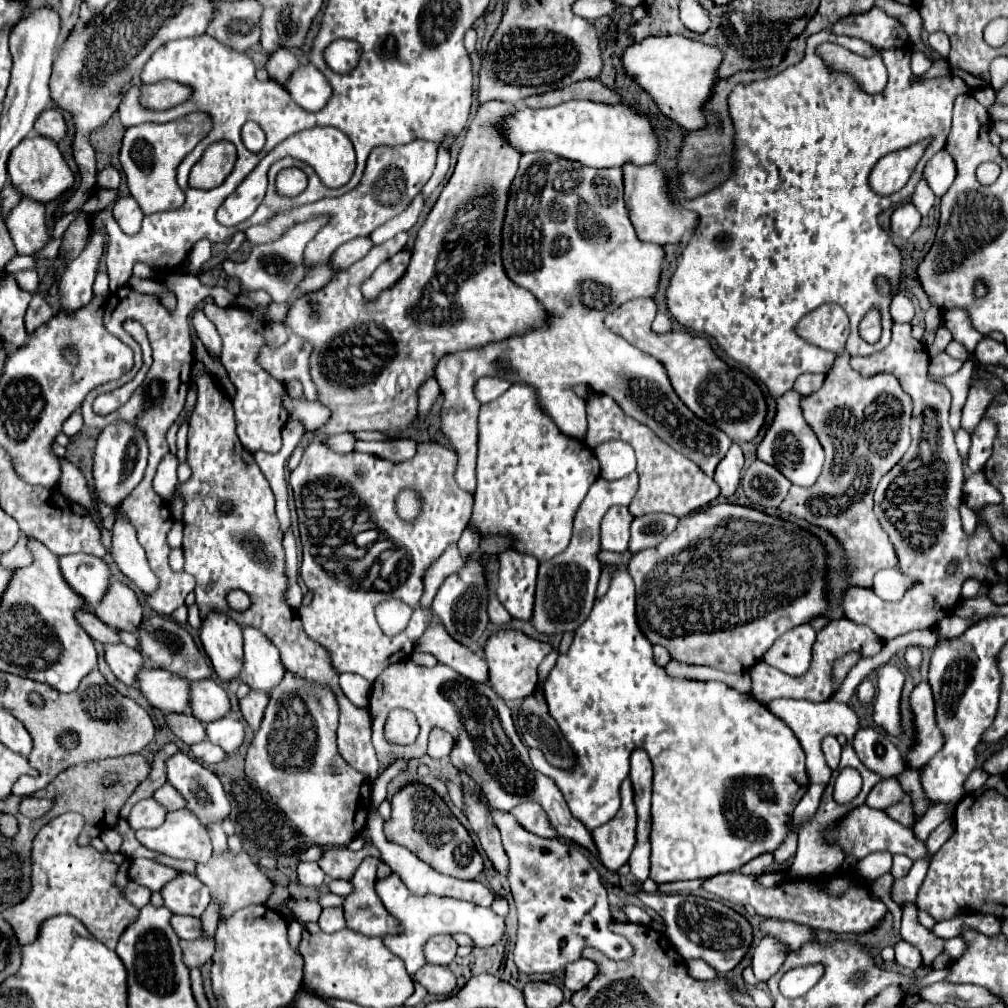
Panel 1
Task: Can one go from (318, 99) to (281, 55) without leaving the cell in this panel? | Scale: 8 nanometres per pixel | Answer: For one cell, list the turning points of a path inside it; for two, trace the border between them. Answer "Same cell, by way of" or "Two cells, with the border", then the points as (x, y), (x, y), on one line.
Two cells, with the border (285, 87), (289, 83), (290, 77), (295, 73), (295, 70), (297, 70), (297, 68), (300, 65)

